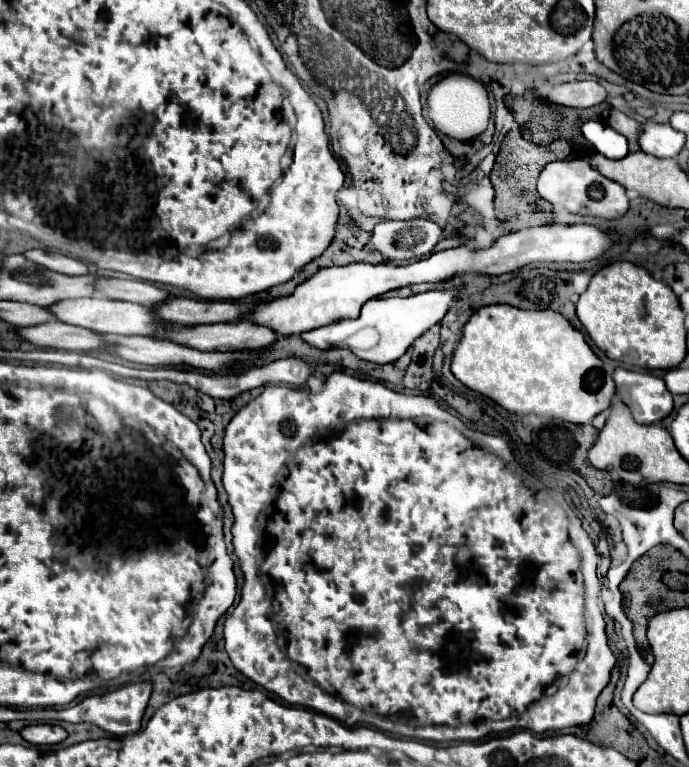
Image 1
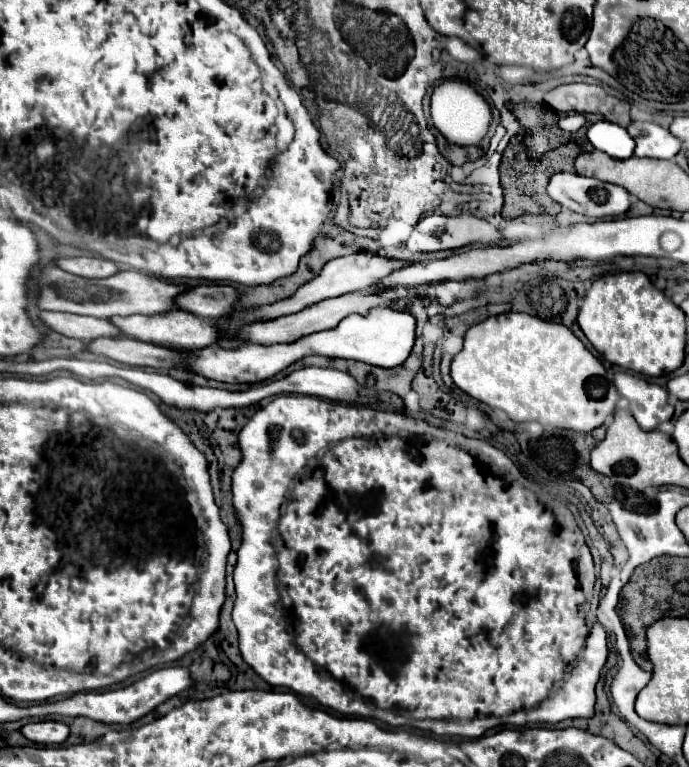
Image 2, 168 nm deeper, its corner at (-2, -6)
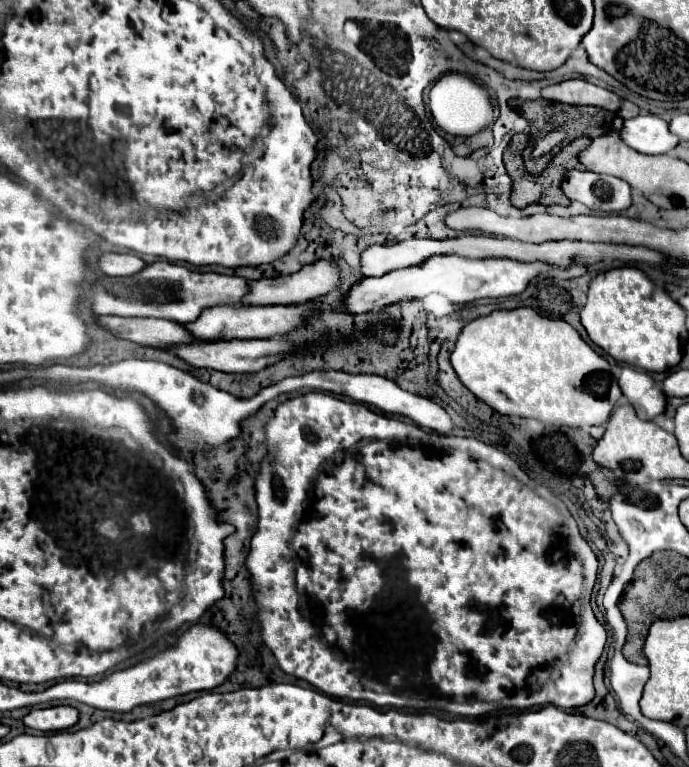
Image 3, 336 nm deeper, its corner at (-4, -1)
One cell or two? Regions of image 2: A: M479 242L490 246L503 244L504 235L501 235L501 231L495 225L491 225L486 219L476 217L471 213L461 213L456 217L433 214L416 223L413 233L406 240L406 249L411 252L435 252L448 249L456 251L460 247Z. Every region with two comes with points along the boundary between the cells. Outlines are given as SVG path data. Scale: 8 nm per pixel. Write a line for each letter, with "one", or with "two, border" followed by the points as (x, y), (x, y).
A: one

